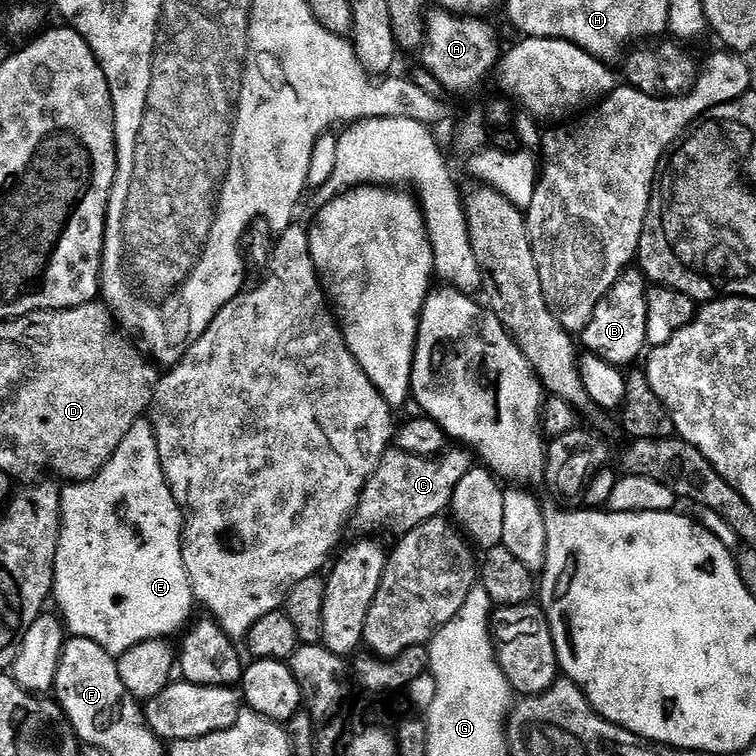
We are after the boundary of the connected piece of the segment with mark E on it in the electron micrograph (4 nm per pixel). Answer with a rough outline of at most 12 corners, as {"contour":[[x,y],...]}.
{"contour":[[142,418],[63,489],[54,604],[117,658],[189,623],[186,512]]}

